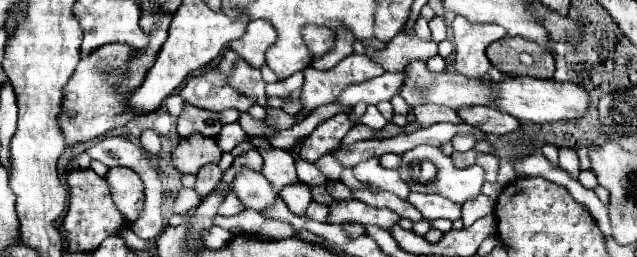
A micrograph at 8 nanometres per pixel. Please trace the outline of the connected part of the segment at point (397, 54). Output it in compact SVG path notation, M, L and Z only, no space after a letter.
M403 30L375 54L375 62L381 64L387 72L403 72L411 60L429 60L435 54L437 44L433 40L421 40L413 30Z

